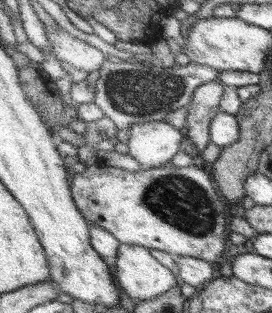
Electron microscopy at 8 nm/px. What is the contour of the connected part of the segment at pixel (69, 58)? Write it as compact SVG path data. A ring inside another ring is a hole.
M55 26L55 29L45 27L45 34L53 56L62 63L69 63L72 68L79 71L87 71L87 73L97 71L106 60L107 56L101 51L67 33L60 26Z

